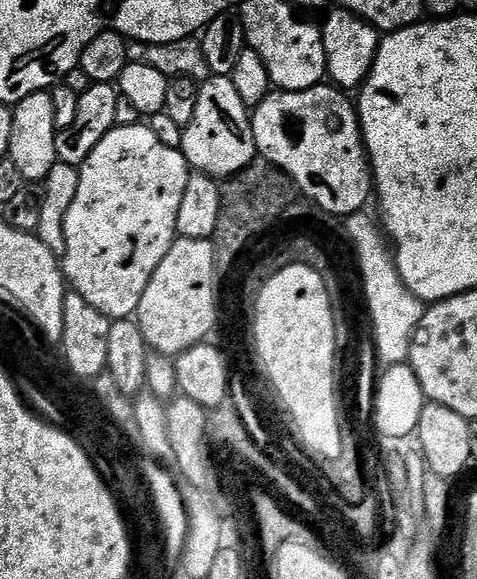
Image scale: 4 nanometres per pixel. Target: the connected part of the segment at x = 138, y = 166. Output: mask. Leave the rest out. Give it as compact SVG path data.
M145 122L113 127L79 165L79 191L65 219L63 271L68 287L87 298L110 321L127 320L136 313L151 274L155 274L159 262L178 239L179 206L183 206L183 190L187 190L190 175L181 149L163 146Z

